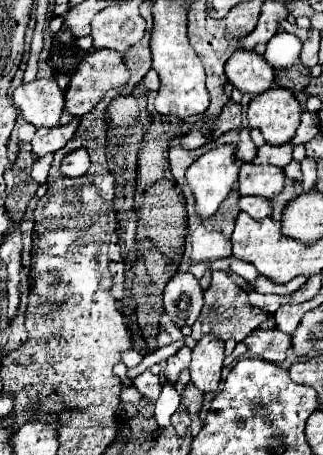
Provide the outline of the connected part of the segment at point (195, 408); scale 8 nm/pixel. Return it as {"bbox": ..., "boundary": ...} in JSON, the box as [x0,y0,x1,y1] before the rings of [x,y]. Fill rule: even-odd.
{"bbox":[183,383,203,419],"boundary":[[[189,383],[183,391],[183,405],[189,409],[189,415],[191,419],[197,419],[201,417],[201,405],[203,405],[203,393],[199,393],[199,389]]]}

